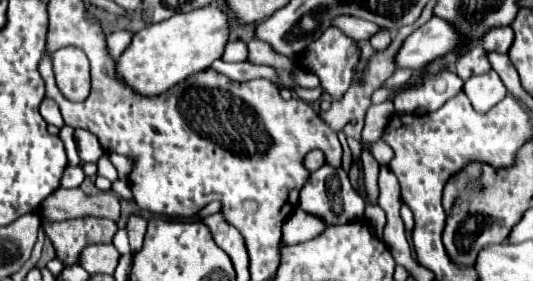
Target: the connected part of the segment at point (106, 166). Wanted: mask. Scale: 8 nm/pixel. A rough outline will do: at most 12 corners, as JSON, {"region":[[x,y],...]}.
{"region":[[106,154],[98,160],[98,176],[118,180],[118,170]]}

